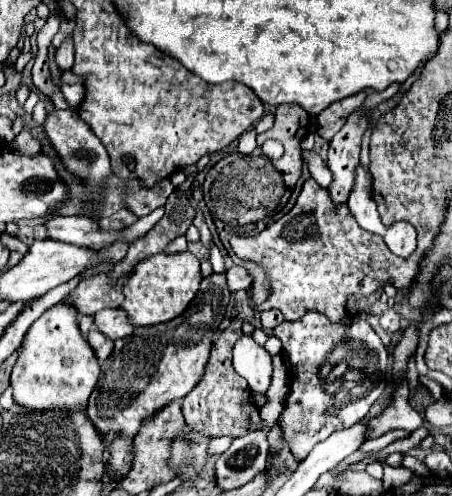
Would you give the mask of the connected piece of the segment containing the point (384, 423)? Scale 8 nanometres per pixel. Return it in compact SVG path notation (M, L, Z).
M403 379L397 389L394 404L389 405L379 417L369 420L366 439L381 437L383 433L393 429L415 431L425 425L425 419L409 405L407 395L409 395L409 387L407 387L407 379Z

